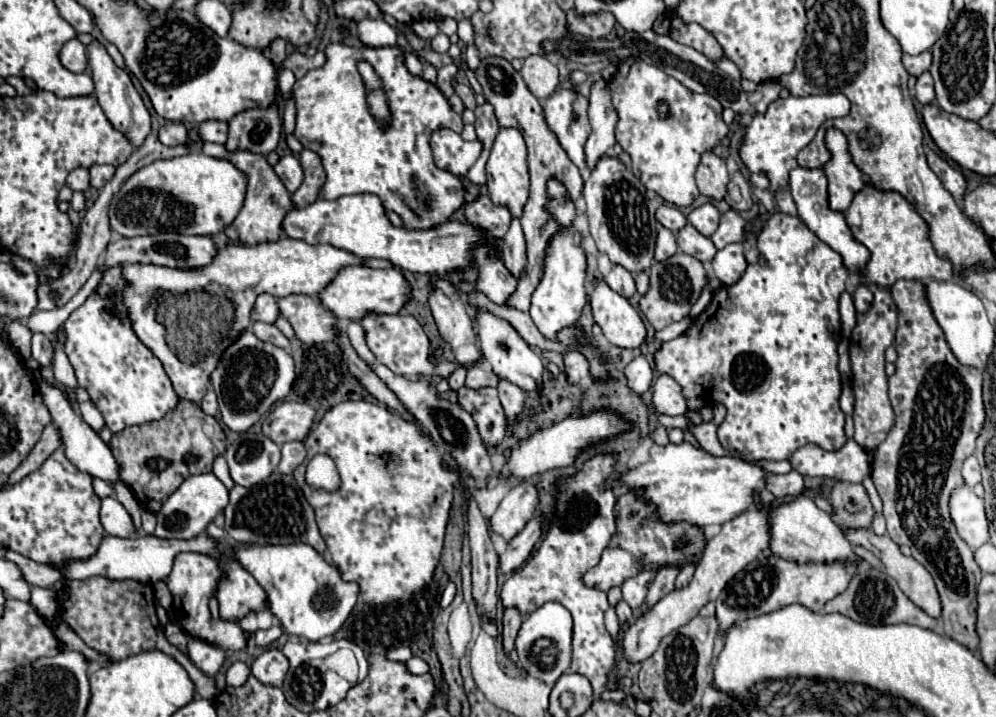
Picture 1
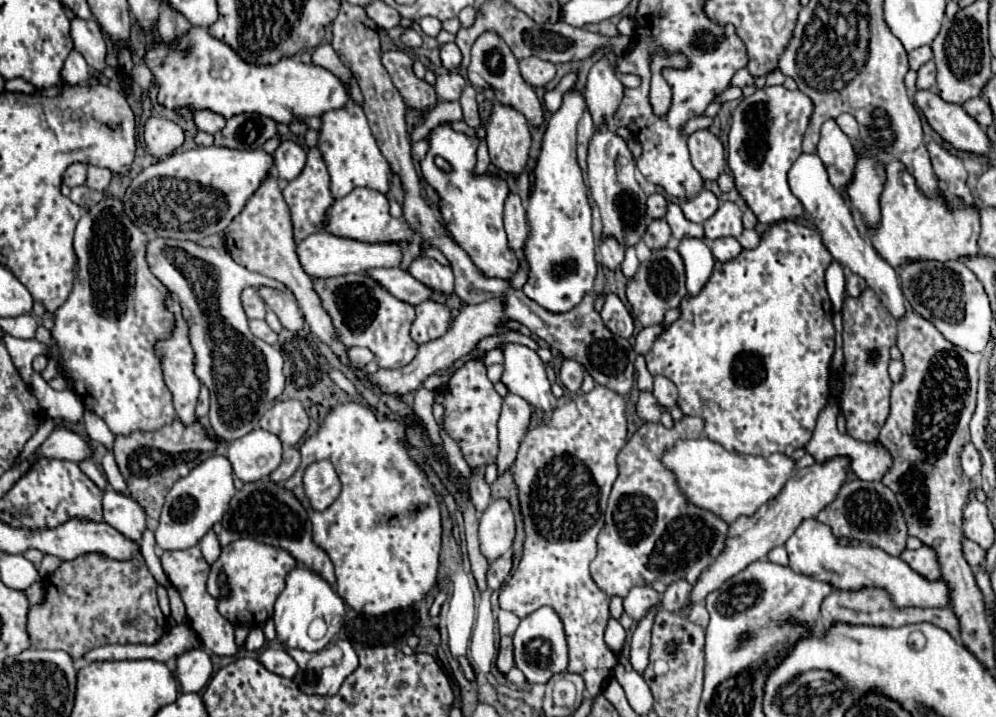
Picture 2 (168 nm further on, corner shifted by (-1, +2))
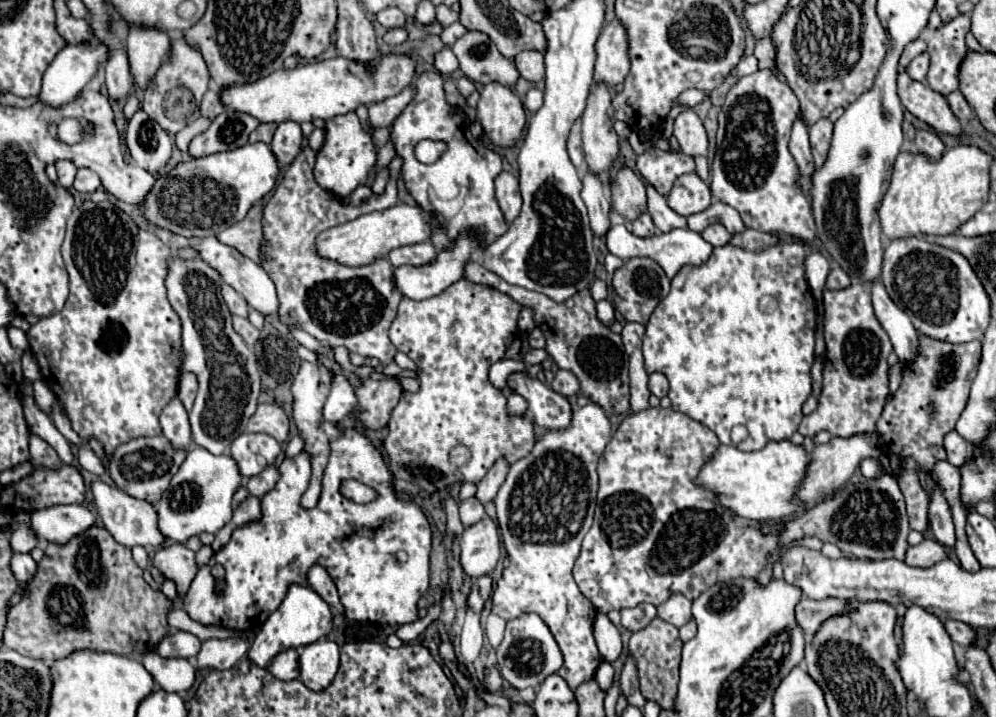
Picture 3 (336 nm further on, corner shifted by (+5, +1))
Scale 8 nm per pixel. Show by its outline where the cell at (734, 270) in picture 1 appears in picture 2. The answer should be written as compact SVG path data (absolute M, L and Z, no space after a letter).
M721 237L709 243L711 253L715 255L717 261L731 261L733 257L737 257L737 253L741 253L741 245L735 237Z

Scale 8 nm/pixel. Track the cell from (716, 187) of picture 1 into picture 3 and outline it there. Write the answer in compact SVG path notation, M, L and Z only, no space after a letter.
M687 110L675 118L675 138L679 142L679 148L687 156L707 156L709 142L703 122L693 110Z

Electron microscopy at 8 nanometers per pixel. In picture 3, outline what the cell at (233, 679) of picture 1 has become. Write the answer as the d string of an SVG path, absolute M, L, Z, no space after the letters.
M173 544L165 550L159 550L153 564L167 580L173 580L177 584L177 594L183 600L183 594L187 594L187 586L191 586L199 570L195 562L195 552L189 550L185 544Z

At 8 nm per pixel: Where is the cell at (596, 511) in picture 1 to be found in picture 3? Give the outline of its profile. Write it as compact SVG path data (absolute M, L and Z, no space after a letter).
M589 402L583 408L573 410L571 424L563 430L547 430L533 446L533 450L521 458L519 462L511 464L511 470L507 474L507 480L499 488L495 496L497 506L497 522L503 534L503 544L507 548L509 566L503 570L501 580L497 582L497 590L493 592L493 612L503 616L505 620L519 618L521 612L535 612L543 618L543 622L549 626L551 634L555 636L561 652L563 652L563 666L559 670L559 676L565 678L571 690L581 686L583 682L589 682L595 676L595 670L603 662L595 640L593 640L593 620L597 616L595 606L583 596L579 590L575 578L573 578L573 564L579 556L581 542L591 528L593 512L597 504L597 462L611 440L611 422L605 410Z

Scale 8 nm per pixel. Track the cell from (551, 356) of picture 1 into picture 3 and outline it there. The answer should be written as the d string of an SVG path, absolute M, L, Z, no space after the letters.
M395 361L391 362L391 364L387 365L383 371L384 374L389 376L404 376L404 377L411 377L417 378L417 373L408 369L400 368Z

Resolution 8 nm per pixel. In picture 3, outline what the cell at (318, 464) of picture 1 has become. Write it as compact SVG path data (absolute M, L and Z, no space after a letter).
M301 362L301 368L295 376L293 382L293 396L295 396L295 404L293 404L293 420L297 422L299 434L305 436L305 450L311 454L311 466L313 466L313 474L311 474L311 482L307 492L301 498L301 506L303 508L315 508L319 502L319 494L321 494L321 480L323 480L323 470L327 466L327 458L329 458L329 440L331 436L339 436L339 430L329 424L329 422L321 422L321 410L323 404L329 396L331 390L331 382L333 382L333 374L325 368L325 366L313 366L309 362Z

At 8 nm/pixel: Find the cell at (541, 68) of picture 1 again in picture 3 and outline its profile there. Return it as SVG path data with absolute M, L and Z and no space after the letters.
M521 52L515 56L515 66L519 74L529 82L543 80L543 54L541 52Z

